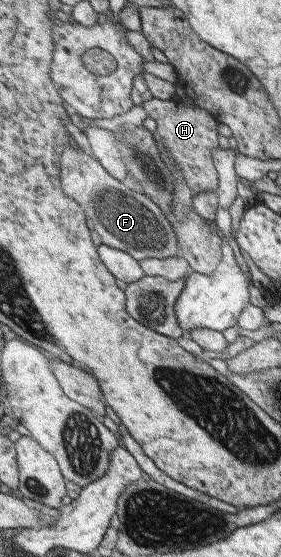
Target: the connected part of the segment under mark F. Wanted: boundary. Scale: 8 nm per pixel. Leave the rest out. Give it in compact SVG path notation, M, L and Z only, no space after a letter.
M66 145L62 154L62 190L86 206L92 230L102 238L102 244L124 250L132 258L159 258L176 255L177 239L169 220L152 198L130 190L126 182L114 179L93 156L82 148Z

